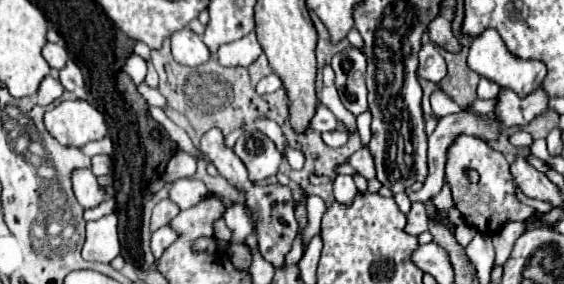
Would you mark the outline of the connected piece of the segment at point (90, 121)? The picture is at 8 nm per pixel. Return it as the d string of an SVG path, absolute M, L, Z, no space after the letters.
M66 100L66 102L60 102L58 106L54 106L52 110L48 110L44 114L44 126L50 132L50 136L54 136L60 144L76 146L76 148L82 148L86 142L100 140L100 138L106 136L104 116L94 106L90 106L86 100Z

